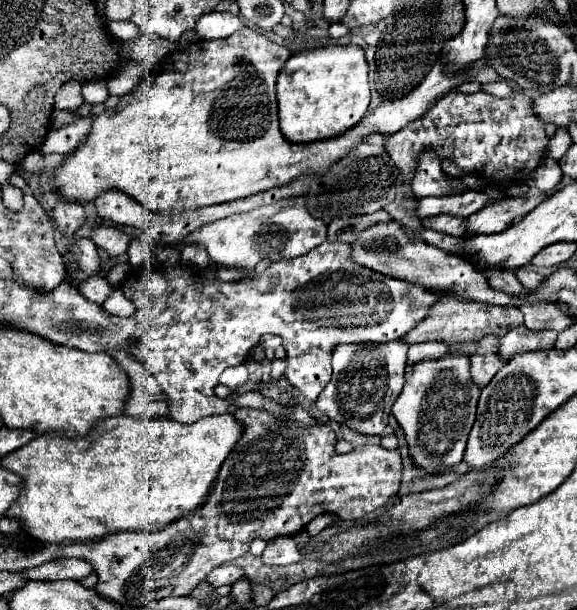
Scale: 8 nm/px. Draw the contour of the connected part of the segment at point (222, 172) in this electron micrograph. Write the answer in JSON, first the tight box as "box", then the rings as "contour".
{"box":[53,28,475,214],"contour":[[[243,28],[225,40],[197,40],[187,48],[173,52],[169,58],[165,58],[159,76],[141,82],[129,94],[121,96],[115,108],[109,108],[93,118],[85,142],[77,146],[73,154],[67,154],[61,166],[53,170],[53,190],[69,202],[95,202],[107,190],[121,190],[155,214],[175,214],[231,202],[263,190],[285,186],[301,174],[321,174],[323,170],[329,170],[331,164],[343,158],[351,146],[367,140],[371,132],[389,136],[405,128],[409,122],[421,118],[439,96],[455,90],[475,70],[473,66],[465,70],[465,74],[449,78],[443,74],[443,64],[437,62],[429,76],[411,94],[403,96],[401,100],[383,102],[377,110],[367,114],[355,130],[347,130],[347,134],[331,138],[331,142],[295,146],[287,142],[279,130],[275,98],[275,82],[289,56],[291,52],[285,46],[267,40],[253,28]]]}

